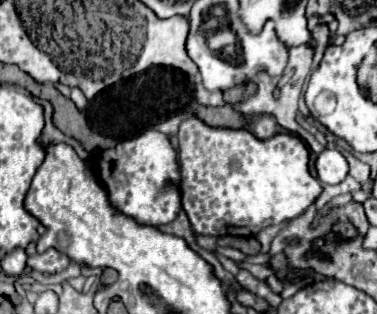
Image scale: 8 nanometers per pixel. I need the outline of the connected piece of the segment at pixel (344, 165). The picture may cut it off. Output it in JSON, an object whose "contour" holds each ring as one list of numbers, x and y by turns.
{"contour":[[324,148,318,154,318,158,316,158,316,172,318,172,318,178,322,182,338,184,348,174,348,162,346,162,346,158,338,150]]}

